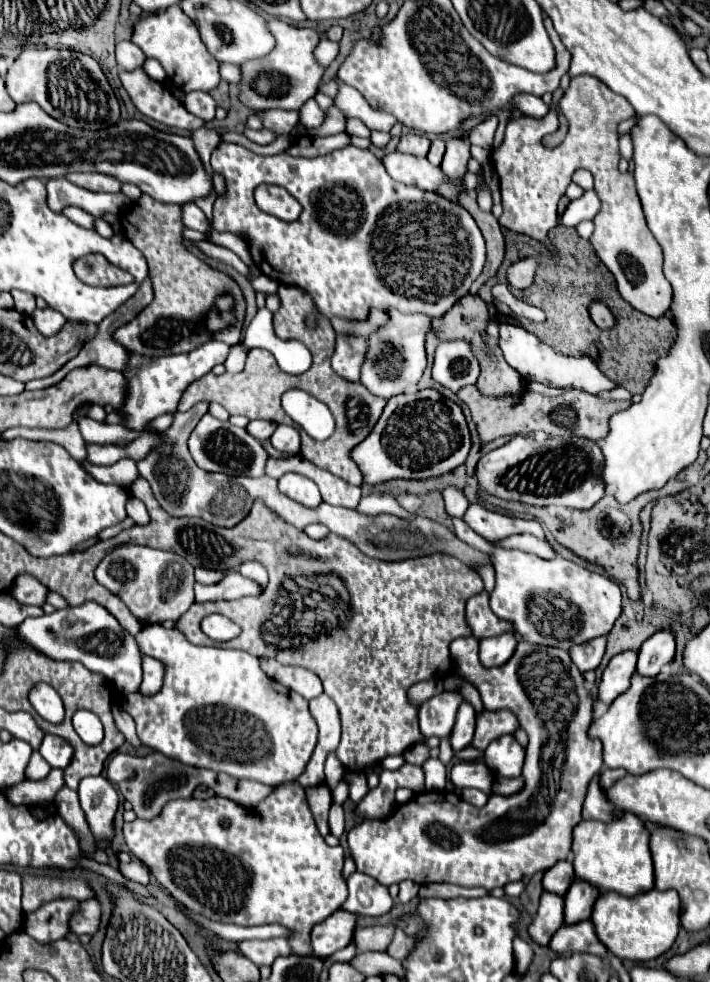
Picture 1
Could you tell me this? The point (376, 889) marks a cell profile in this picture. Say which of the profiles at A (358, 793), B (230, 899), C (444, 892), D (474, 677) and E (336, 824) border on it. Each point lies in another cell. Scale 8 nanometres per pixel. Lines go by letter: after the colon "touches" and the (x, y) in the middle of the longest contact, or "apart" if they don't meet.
A: apart
B: touches (346, 895)
C: apart
D: touches (372, 878)
E: apart

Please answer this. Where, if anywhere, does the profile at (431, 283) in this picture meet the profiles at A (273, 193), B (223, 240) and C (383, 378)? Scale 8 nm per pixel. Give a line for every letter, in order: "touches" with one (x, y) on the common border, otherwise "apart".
A: touches (274, 215)
B: touches (249, 250)
C: touches (410, 313)

